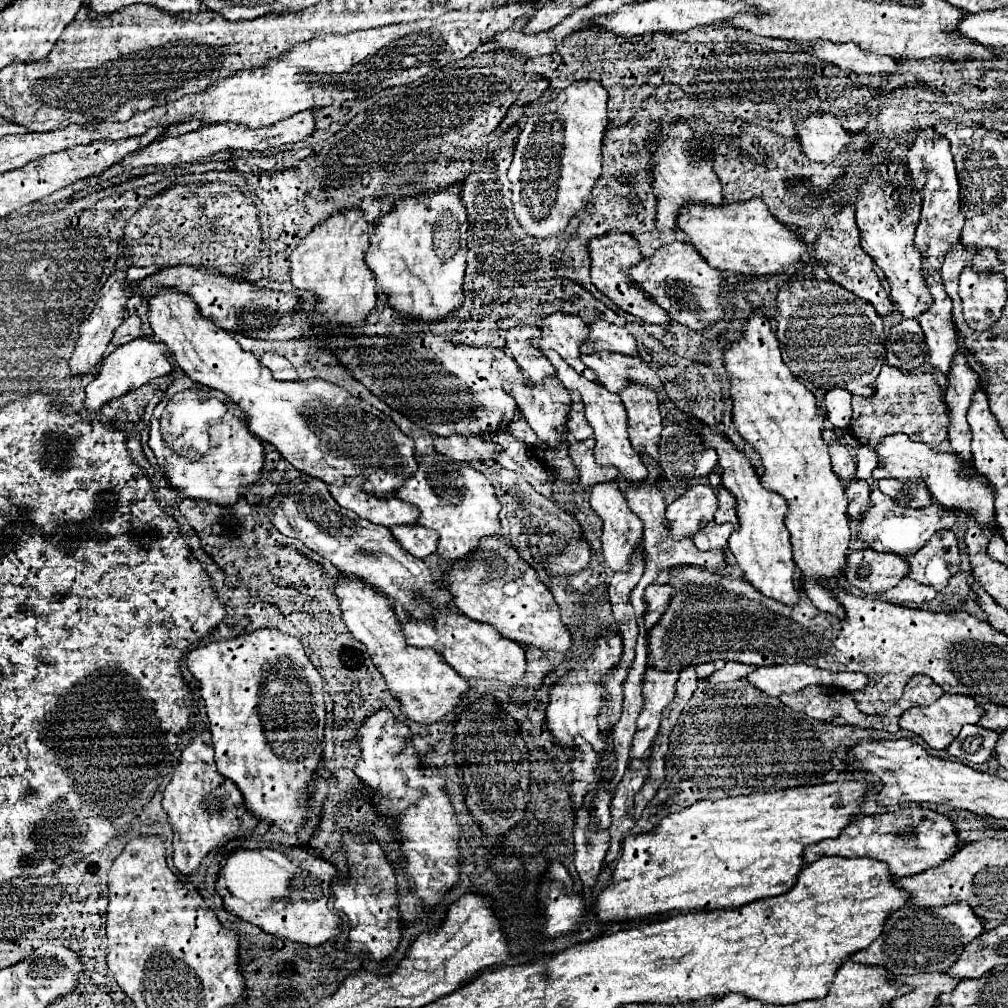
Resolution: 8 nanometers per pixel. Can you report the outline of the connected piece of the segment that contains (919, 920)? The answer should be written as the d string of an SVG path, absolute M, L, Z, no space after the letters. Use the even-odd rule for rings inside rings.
M952 902L948 906L924 908L916 904L906 904L894 912L874 944L852 954L852 960L870 966L884 966L894 974L920 974L922 970L948 970L962 950L984 932L984 920L974 914L966 902Z

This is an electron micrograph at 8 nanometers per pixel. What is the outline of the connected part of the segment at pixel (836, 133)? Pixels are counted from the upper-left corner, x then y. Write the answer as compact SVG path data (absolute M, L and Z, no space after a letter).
M810 112L796 122L800 150L814 162L832 162L834 156L846 152L850 134L830 112Z

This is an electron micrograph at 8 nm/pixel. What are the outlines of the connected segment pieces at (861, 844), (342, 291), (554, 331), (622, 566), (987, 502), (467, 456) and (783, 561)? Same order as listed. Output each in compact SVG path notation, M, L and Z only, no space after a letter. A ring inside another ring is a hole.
M916 806L852 820L850 826L846 826L846 832L840 834L840 838L822 840L818 844L808 846L804 852L804 860L812 864L822 856L842 856L842 858L866 856L886 862L896 878L904 878L920 874L932 866L940 866L944 860L952 858L960 850L960 846L964 846L964 842L960 842L958 830L950 818L930 808Z
M360 208L334 212L330 218L314 226L290 254L292 284L318 296L316 310L328 320L344 320L348 326L362 326L368 312L376 306L376 280L364 262L368 250L370 224Z
M558 310L540 322L540 330L542 334L538 338L532 338L532 344L536 348L556 350L578 374L588 380L596 380L594 372L586 370L580 360L580 344L586 340L586 324L582 322L582 318Z
M618 480L602 482L592 488L590 504L596 510L596 514L602 518L602 548L604 548L604 560L614 572L626 572L630 554L636 550L640 538L642 538L642 522L638 522L638 516L628 508L628 502L620 490Z
M894 434L884 438L876 446L876 462L878 466L872 470L874 480L882 478L898 478L898 480L918 480L922 478L932 496L938 498L938 502L946 508L958 508L964 510L968 516L974 516L980 524L988 524L994 520L994 490L988 484L988 480L980 474L974 476L962 476L960 470L964 468L964 462L954 458L950 452L934 452L924 442L912 442L904 434Z
M452 434L452 436L434 436L434 448L436 452L456 460L456 462L468 462L468 460L486 460L498 454L498 446L494 446L488 440L480 440L478 436L462 436L462 434Z
M702 430L698 432L698 436L702 438L704 446L714 448L718 452L722 486L730 490L730 494L736 498L736 512L738 512L740 526L730 536L728 546L730 546L730 552L736 556L738 566L744 572L744 578L768 598L774 598L784 604L798 602L798 592L796 592L796 582L794 582L796 564L792 560L790 534L784 526L786 500L780 494L762 488L752 462L746 458L744 452L738 452L738 448L728 438L712 430Z

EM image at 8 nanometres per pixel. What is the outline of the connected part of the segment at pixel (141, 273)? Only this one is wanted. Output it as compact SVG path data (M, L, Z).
M149 266L149 267L131 267L127 272L127 280L129 282L143 280L144 278L155 274L159 270L163 269L162 266Z

